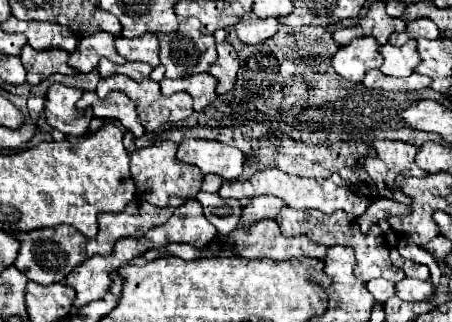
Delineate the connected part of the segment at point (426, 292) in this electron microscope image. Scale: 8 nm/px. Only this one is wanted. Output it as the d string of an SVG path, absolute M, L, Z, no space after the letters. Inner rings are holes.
M403 279L397 283L397 297L403 301L427 301L435 293L435 287L431 281L419 281L419 279Z

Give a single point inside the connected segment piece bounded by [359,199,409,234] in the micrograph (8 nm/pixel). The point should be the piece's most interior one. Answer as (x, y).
(379, 209)

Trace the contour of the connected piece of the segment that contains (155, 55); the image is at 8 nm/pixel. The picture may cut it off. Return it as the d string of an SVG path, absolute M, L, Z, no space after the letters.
M145 33L145 35L135 37L135 39L117 37L115 47L117 47L119 55L125 57L127 61L145 61L151 67L159 65L159 41L157 41L157 35Z

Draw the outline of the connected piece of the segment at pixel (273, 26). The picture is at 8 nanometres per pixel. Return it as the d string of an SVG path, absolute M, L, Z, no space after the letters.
M253 11L245 13L243 19L235 25L239 39L247 45L257 45L257 43L267 41L269 37L273 37L277 33L277 27L279 27L277 19L273 19L273 17L271 19L259 19Z

